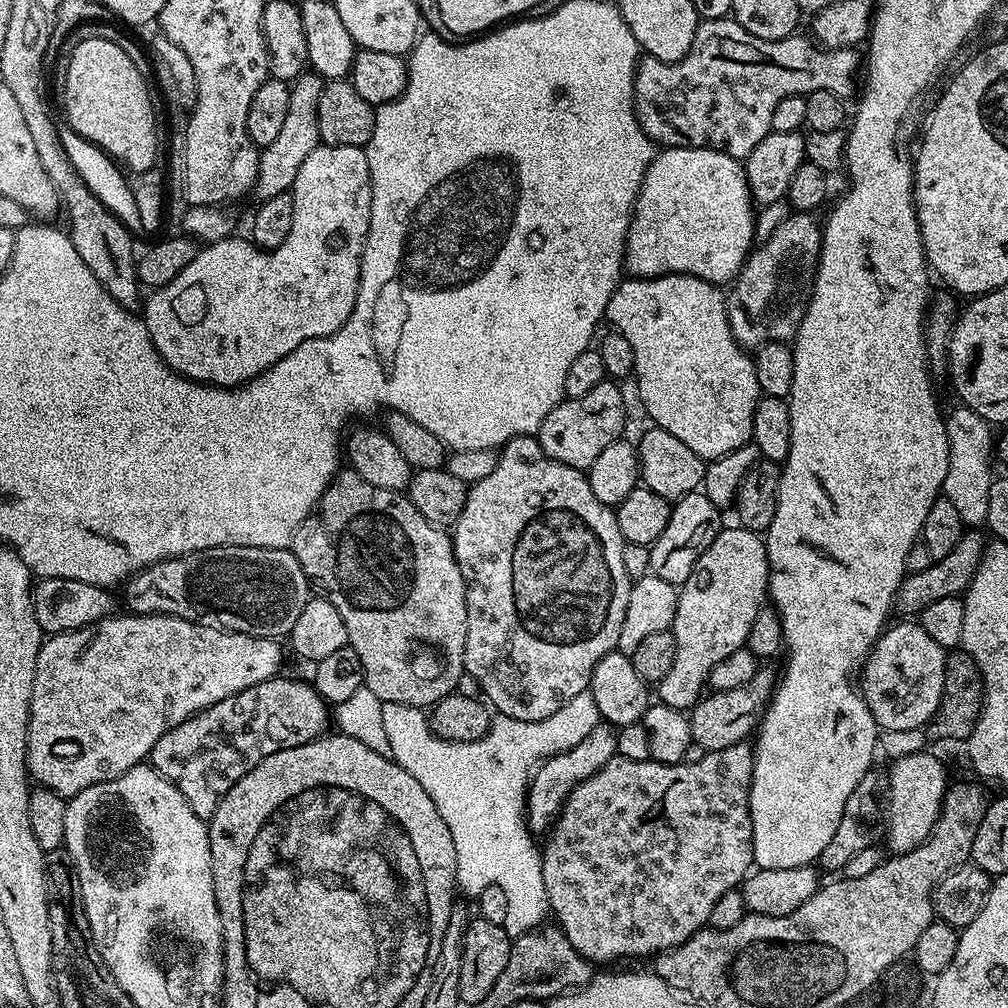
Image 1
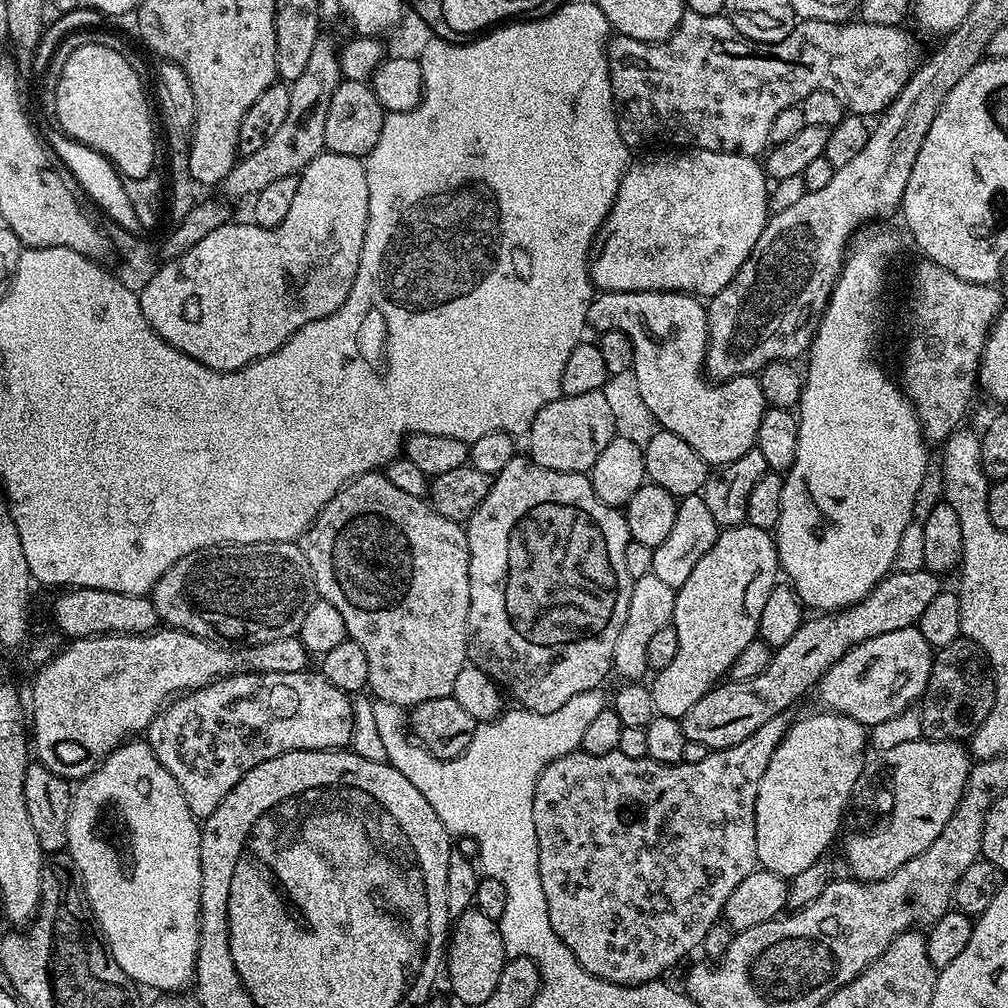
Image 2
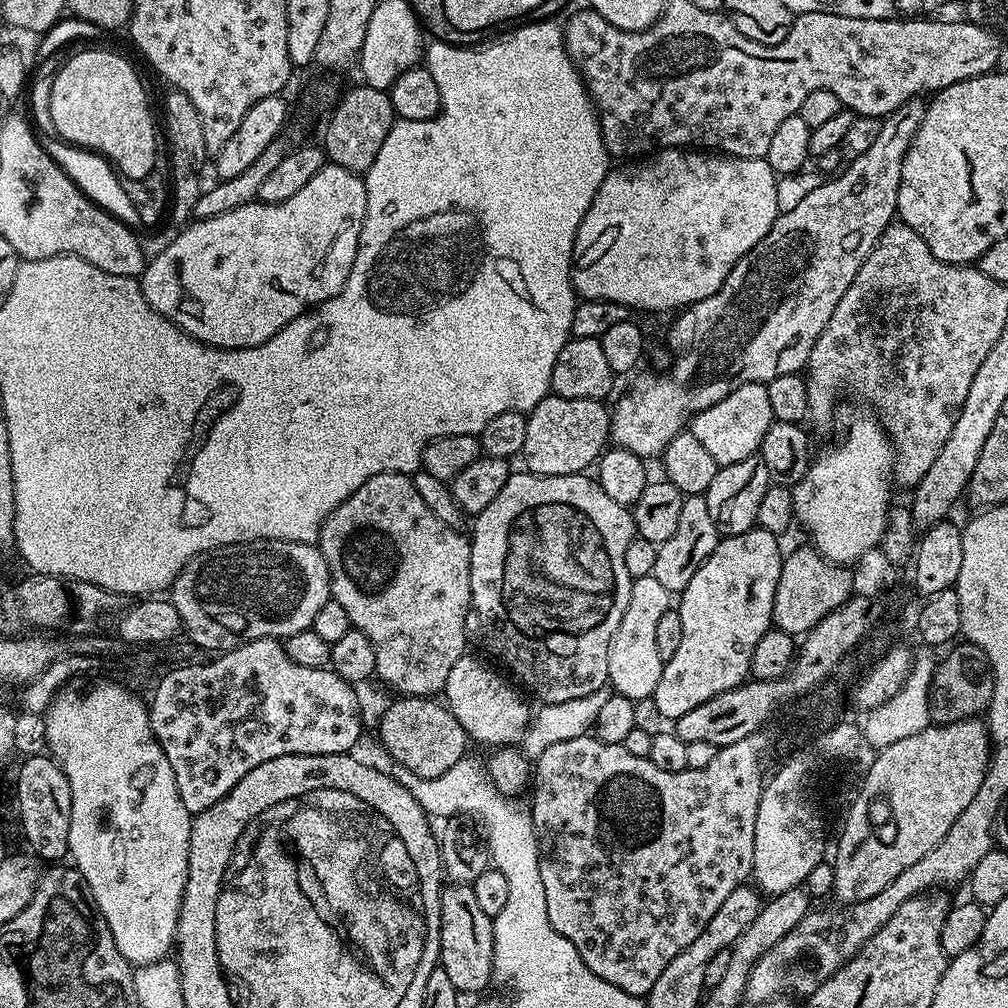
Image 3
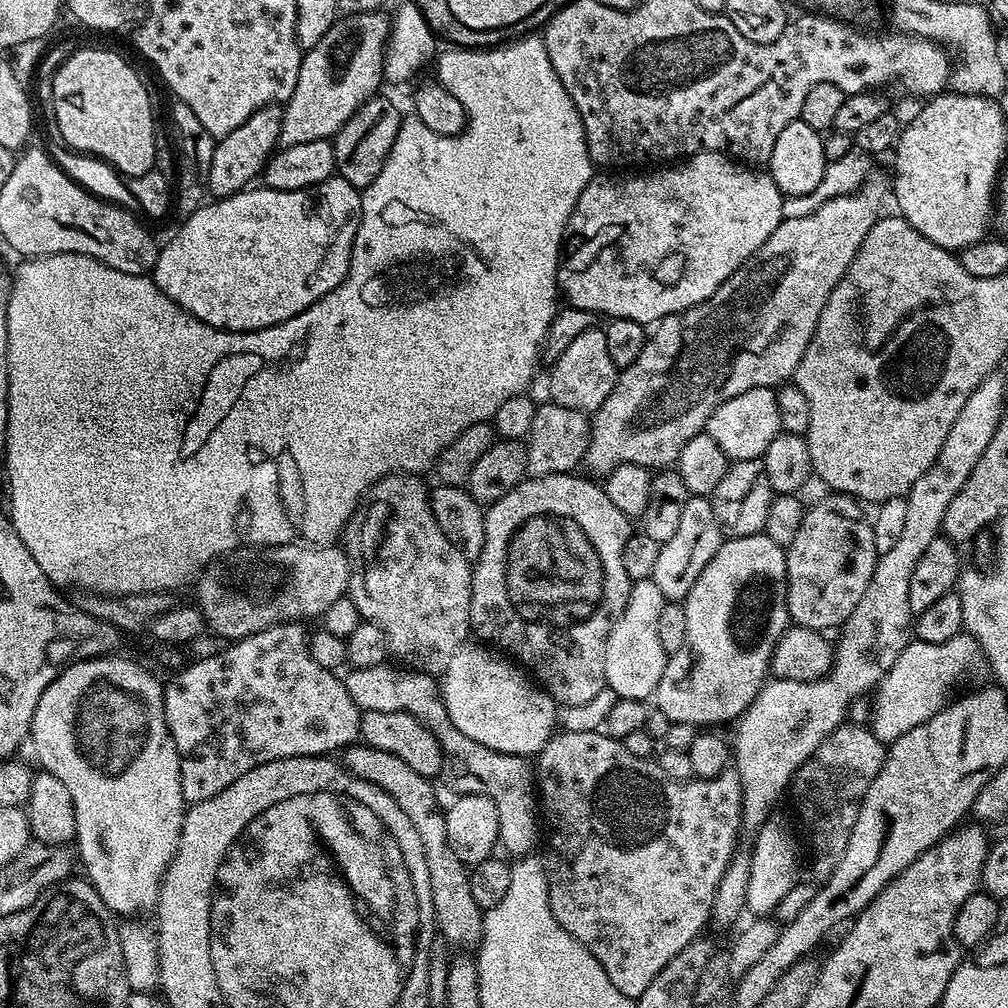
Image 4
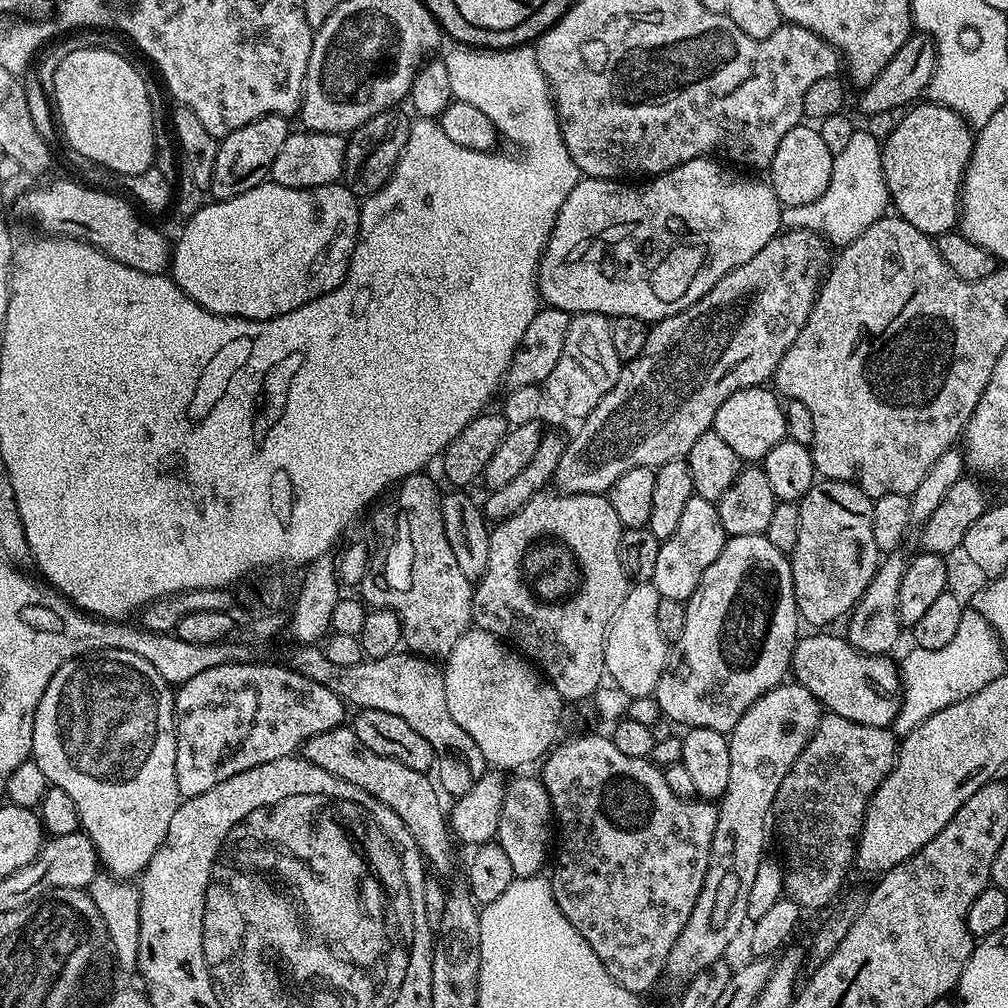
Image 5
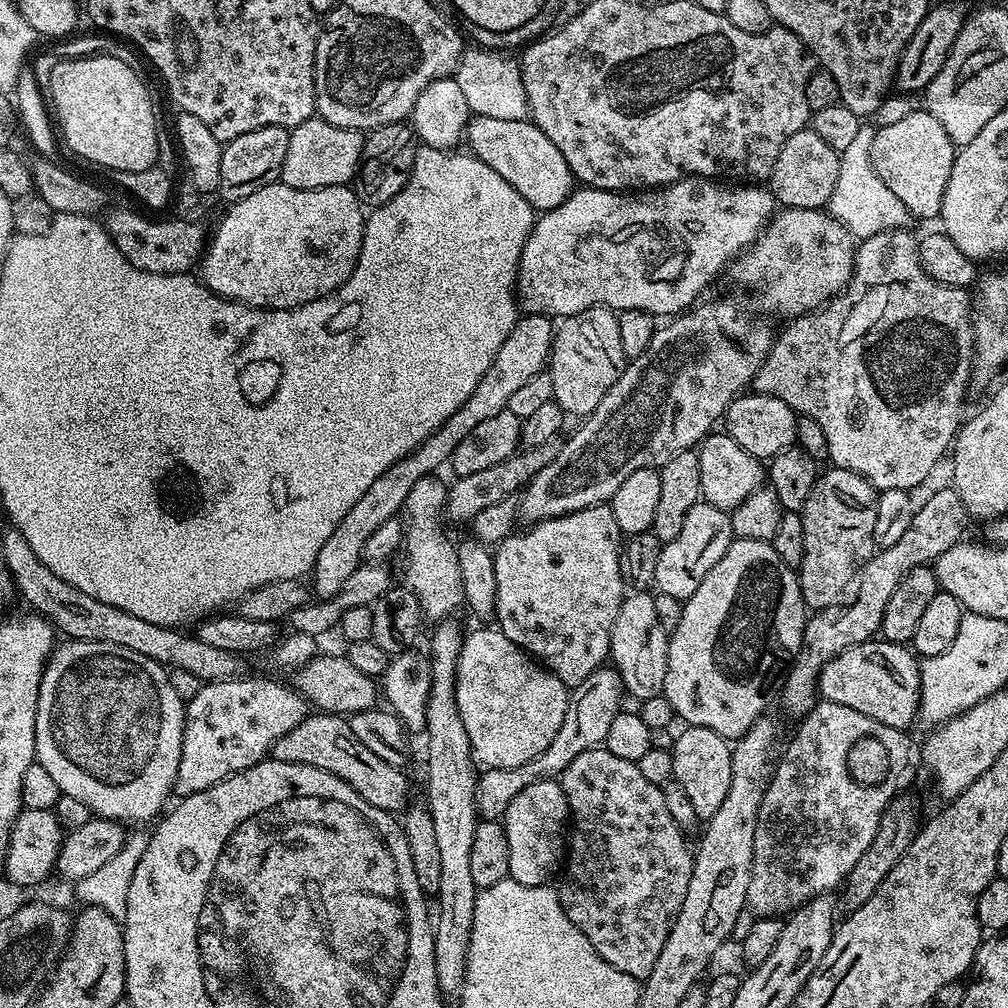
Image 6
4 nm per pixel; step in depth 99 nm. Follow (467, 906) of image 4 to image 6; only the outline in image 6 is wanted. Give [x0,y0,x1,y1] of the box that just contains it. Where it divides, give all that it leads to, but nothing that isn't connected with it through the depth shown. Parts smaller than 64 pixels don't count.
[270,712,409,814]

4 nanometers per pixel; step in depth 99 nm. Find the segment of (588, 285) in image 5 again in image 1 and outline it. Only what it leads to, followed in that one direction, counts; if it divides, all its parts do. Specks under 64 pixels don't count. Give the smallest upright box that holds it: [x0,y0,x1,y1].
[624,148,755,286]

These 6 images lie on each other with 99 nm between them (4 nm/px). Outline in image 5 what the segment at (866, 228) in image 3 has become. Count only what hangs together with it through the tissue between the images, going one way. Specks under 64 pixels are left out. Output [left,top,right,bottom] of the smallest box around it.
[554,231,830,494]

